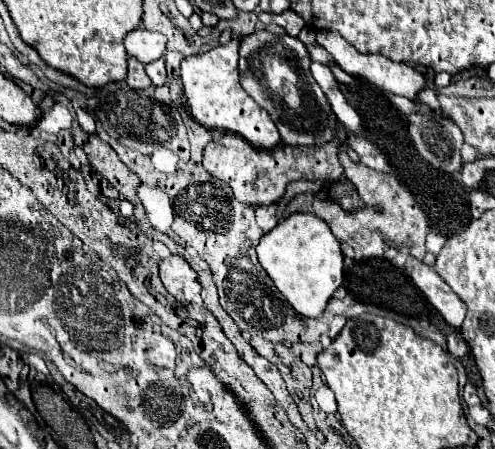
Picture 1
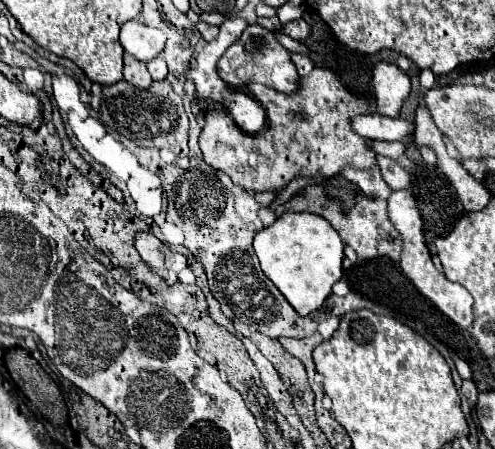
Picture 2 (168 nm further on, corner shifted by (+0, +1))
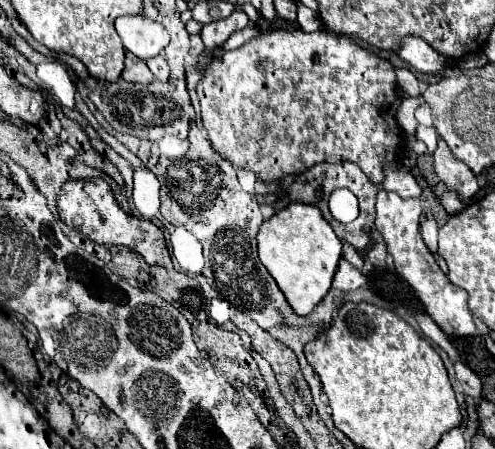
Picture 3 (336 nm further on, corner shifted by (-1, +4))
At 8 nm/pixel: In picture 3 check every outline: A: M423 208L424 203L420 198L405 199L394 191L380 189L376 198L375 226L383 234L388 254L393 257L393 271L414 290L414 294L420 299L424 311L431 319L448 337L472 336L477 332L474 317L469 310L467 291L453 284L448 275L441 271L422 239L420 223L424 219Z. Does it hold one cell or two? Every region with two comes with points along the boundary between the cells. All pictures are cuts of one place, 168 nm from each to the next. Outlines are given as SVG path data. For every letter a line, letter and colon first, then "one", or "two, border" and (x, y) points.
A: one

